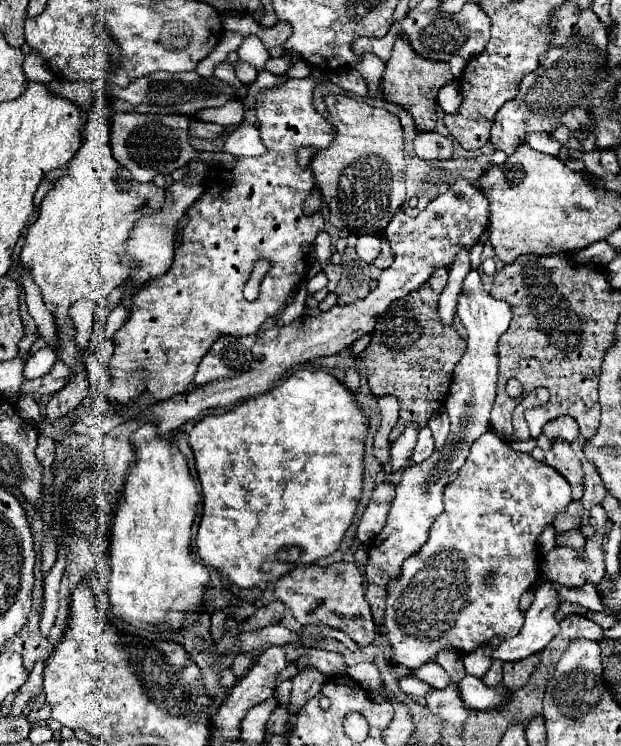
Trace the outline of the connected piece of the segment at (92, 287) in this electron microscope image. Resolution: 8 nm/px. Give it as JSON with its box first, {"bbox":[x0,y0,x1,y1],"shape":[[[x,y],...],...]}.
{"bbox":[18,92,164,328],"shape":[[[100,92],[90,110],[84,142],[68,164],[68,174],[44,198],[40,216],[28,228],[26,242],[18,254],[20,264],[40,288],[44,304],[52,310],[60,328],[70,328],[68,310],[76,300],[86,298],[98,306],[106,306],[108,294],[134,270],[132,264],[122,262],[128,236],[144,214],[154,214],[164,204],[164,188],[158,188],[154,182],[136,182],[112,158],[108,136],[108,96]]]}

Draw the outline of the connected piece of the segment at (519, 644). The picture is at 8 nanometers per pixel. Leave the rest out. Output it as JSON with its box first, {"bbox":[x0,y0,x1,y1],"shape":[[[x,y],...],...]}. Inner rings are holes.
{"bbox":[492,580,560,662],"shape":[[[544,580],[534,590],[534,602],[526,610],[526,622],[518,636],[512,640],[504,640],[498,650],[492,652],[494,658],[502,662],[514,662],[538,654],[546,648],[546,644],[558,634],[558,608],[560,608],[560,592],[550,580]]]}

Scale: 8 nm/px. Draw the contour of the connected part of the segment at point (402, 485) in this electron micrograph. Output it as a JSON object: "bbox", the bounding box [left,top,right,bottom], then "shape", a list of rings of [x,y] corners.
{"bbox":[364,270,512,624],"shape":[[[472,270],[460,290],[458,296],[458,316],[460,322],[468,330],[468,348],[464,358],[454,368],[454,380],[448,390],[448,400],[444,404],[450,416],[450,434],[440,452],[434,452],[428,460],[420,464],[412,464],[404,470],[402,480],[396,484],[396,498],[392,500],[392,508],[388,514],[388,522],[382,532],[372,540],[368,550],[368,564],[364,568],[364,576],[368,582],[366,600],[372,608],[376,624],[382,624],[382,616],[386,610],[386,584],[388,580],[400,576],[402,562],[420,550],[420,546],[428,538],[428,530],[436,516],[442,514],[442,492],[448,484],[448,476],[462,468],[468,458],[472,440],[482,436],[490,428],[490,410],[496,398],[496,380],[498,380],[498,338],[508,328],[512,312],[510,304],[504,300],[496,300],[492,294],[484,290],[482,278],[478,270]]]}

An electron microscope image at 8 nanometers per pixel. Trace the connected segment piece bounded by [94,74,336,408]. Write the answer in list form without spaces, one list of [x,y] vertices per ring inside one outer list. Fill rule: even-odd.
[[[310,74],[306,78],[290,78],[288,82],[258,94],[256,118],[260,124],[260,136],[268,138],[268,152],[256,158],[240,156],[236,158],[234,168],[224,168],[222,164],[210,166],[204,194],[186,212],[188,224],[182,228],[180,248],[176,248],[174,252],[170,270],[154,280],[148,280],[132,296],[128,320],[114,334],[116,350],[108,364],[112,386],[100,392],[100,396],[94,396],[96,404],[110,404],[112,408],[120,408],[144,390],[150,390],[156,400],[166,400],[168,396],[186,392],[190,382],[194,380],[202,356],[220,334],[256,334],[266,320],[274,318],[282,310],[282,306],[286,306],[286,298],[292,294],[292,290],[302,284],[306,272],[310,270],[310,264],[306,260],[308,248],[304,246],[312,246],[316,236],[324,232],[324,216],[320,212],[304,212],[304,202],[314,190],[314,176],[310,168],[300,168],[296,150],[310,148],[314,156],[318,150],[330,148],[336,140],[336,128],[330,120],[320,116],[312,104],[316,86],[324,82],[328,82],[328,78],[314,78]],[[260,258],[268,260],[272,266],[262,280],[258,300],[248,302],[242,296],[242,286],[248,282],[254,264]]]

